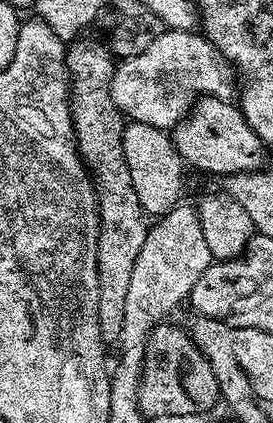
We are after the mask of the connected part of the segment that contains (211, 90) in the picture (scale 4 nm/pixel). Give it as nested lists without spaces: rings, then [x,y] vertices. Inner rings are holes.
[[[163,29],[162,34],[156,36],[156,40],[152,40],[152,44],[148,44],[148,48],[144,48],[144,52],[140,52],[140,56],[121,59],[115,65],[110,91],[116,108],[120,108],[120,112],[129,121],[143,122],[154,125],[160,130],[169,131],[194,109],[194,103],[199,98],[205,96],[207,98],[229,99],[230,93],[233,90],[235,93],[236,90],[235,83],[234,86],[230,83],[230,74],[232,78],[232,70],[226,59],[201,33]]]

